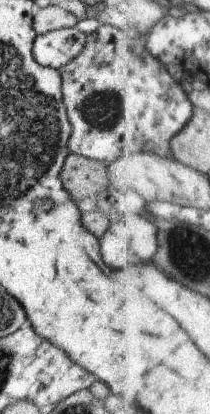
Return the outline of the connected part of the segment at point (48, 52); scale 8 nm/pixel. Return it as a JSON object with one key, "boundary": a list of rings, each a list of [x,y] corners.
{"boundary":[[[73,28],[56,29],[37,35],[33,45],[33,58],[44,67],[58,69],[82,52],[86,35]]]}

